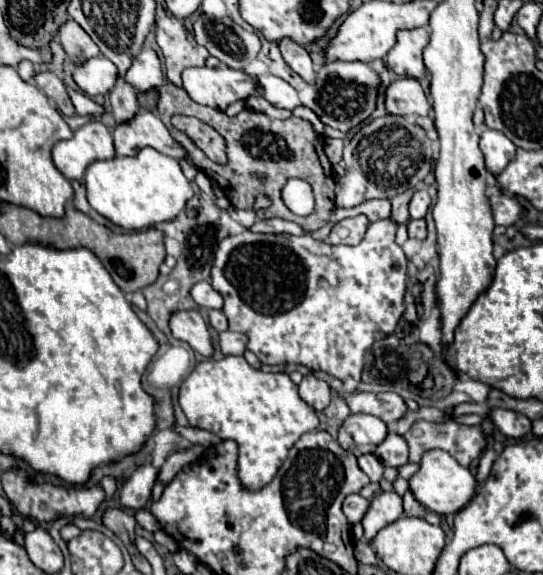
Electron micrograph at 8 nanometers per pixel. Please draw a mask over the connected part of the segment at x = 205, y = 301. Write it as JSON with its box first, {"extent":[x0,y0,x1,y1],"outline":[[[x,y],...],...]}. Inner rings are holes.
{"extent":[191,282,223,308],"outline":[[[209,282],[195,284],[191,288],[191,296],[201,308],[221,308],[223,306],[223,296],[217,290],[213,290]]]}

